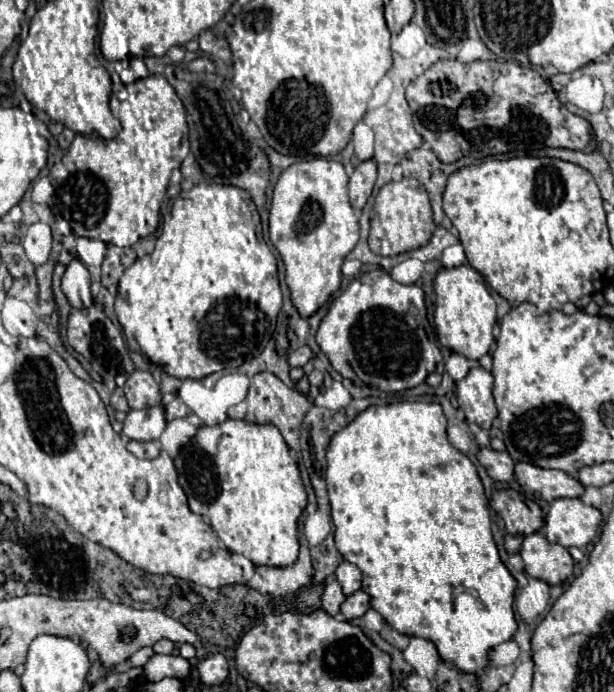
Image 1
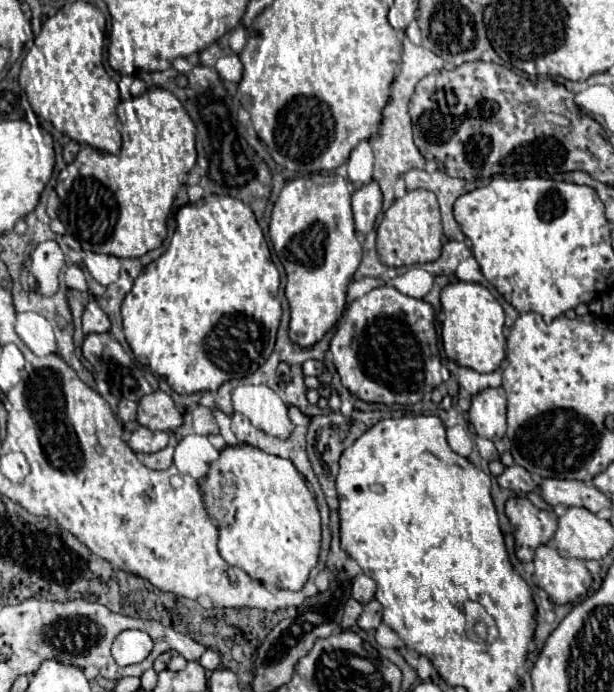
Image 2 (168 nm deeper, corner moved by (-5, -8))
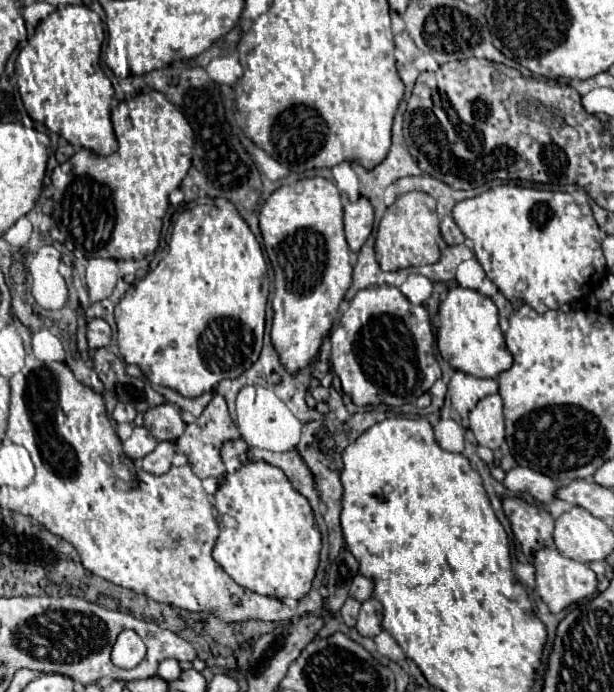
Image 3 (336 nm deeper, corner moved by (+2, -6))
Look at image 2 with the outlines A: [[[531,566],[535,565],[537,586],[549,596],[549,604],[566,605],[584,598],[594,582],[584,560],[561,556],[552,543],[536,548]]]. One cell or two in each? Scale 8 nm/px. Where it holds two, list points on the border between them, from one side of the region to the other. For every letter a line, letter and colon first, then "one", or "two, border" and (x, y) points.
A: one

